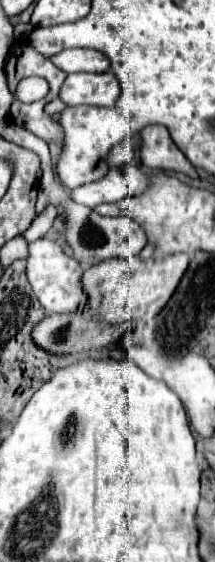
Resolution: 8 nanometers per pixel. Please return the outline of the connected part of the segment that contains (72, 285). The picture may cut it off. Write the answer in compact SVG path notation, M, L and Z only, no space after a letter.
M38 239L28 243L28 257L26 257L26 277L28 283L32 285L34 295L42 303L42 307L48 313L66 313L66 311L76 311L82 305L82 287L80 287L80 277L82 277L82 265L74 263L62 247L54 241L48 239Z

